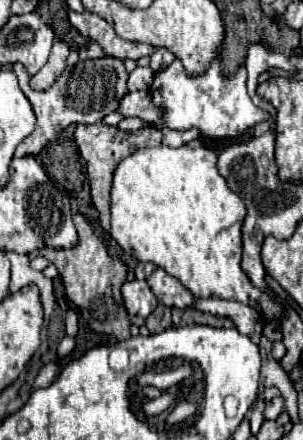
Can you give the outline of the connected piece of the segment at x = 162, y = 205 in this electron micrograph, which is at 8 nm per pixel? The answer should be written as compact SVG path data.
M192 140L180 148L156 146L140 148L128 158L124 158L116 170L110 192L110 212L112 212L112 238L120 244L124 252L138 258L140 262L152 262L174 278L180 278L192 294L198 298L230 298L256 308L262 318L280 318L282 306L276 304L268 294L252 286L248 276L240 268L242 238L240 228L246 216L246 206L238 194L234 194L226 178L218 172L218 152L208 148L202 140Z

